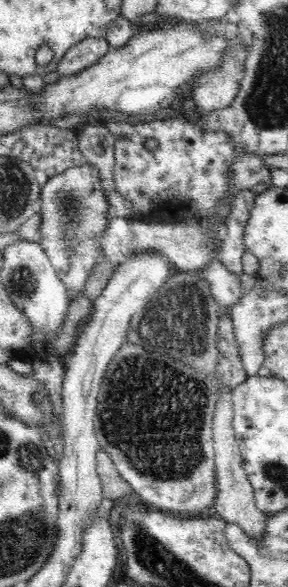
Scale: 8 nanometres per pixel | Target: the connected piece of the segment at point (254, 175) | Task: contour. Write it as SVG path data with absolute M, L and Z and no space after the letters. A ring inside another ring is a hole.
M240 149L238 158L231 165L231 182L238 191L251 190L256 184L271 184L270 168L264 165L262 157L251 156Z

